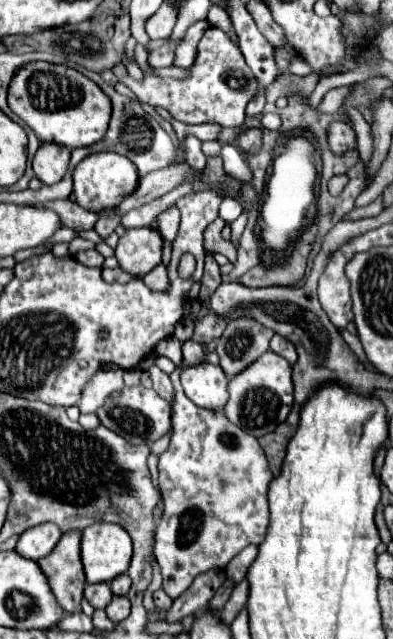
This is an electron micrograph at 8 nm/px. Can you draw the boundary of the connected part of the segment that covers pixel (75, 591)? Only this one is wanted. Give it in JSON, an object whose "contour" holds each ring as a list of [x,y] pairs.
{"contour":[[[66,532],[56,548],[38,562],[48,578],[50,590],[64,612],[80,612],[84,592],[84,570],[80,562],[80,532]]]}

